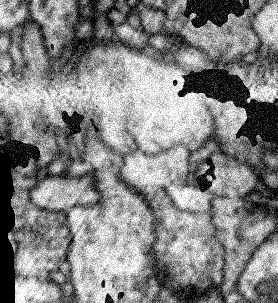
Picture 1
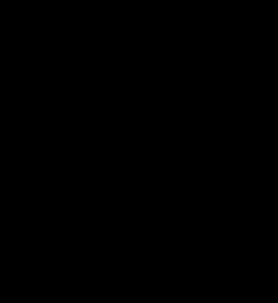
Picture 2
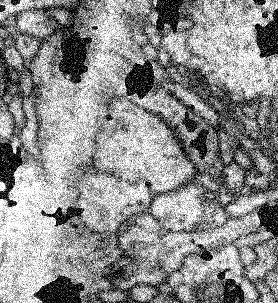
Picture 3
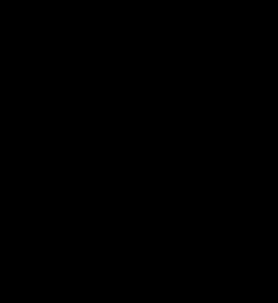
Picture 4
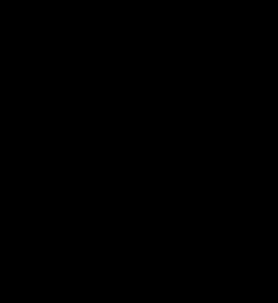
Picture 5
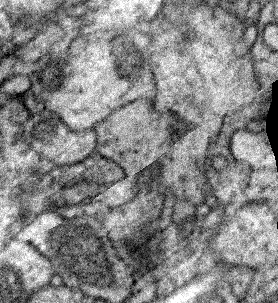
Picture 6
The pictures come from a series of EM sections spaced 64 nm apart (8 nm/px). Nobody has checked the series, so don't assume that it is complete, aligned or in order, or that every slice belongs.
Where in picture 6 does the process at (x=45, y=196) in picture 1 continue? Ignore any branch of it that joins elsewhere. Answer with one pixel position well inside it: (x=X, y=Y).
(x=261, y=150)

